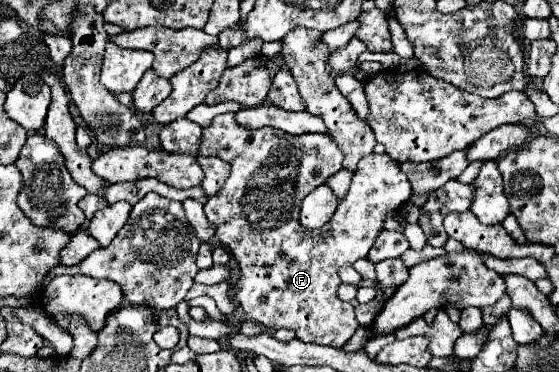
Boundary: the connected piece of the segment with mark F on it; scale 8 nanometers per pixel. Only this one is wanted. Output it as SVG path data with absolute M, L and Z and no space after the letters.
M227 112L215 116L211 126L203 128L199 154L217 156L231 164L229 180L215 196L209 198L209 202L205 204L205 214L217 228L217 242L235 256L241 268L235 302L251 320L267 326L269 330L289 328L295 330L297 338L303 342L341 348L355 334L359 324L355 320L353 306L337 298L337 286L341 284L339 268L353 264L359 258L367 258L367 252L383 230L385 216L401 208L409 200L411 182L401 172L399 164L387 154L365 156L359 162L357 172L353 174L349 194L343 198L343 202L339 202L332 218L323 228L319 228L319 232L311 232L299 224L299 204L311 190L325 184L329 176L341 170L343 162L343 154L327 134L291 136L273 128L245 130L239 128L233 114Z

